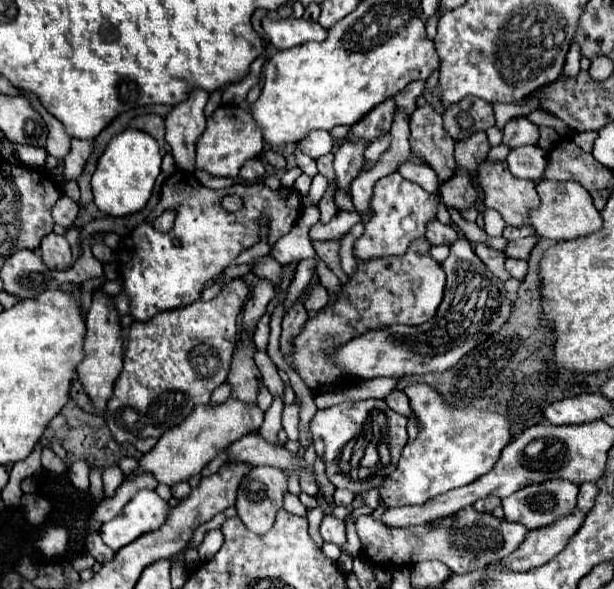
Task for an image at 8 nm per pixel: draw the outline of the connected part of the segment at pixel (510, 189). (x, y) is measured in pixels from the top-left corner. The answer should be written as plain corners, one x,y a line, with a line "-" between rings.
489,158
479,164
477,178
485,192
485,206
497,210
505,224
529,224
527,212
539,206
539,196
531,180
515,178
505,162
491,162

